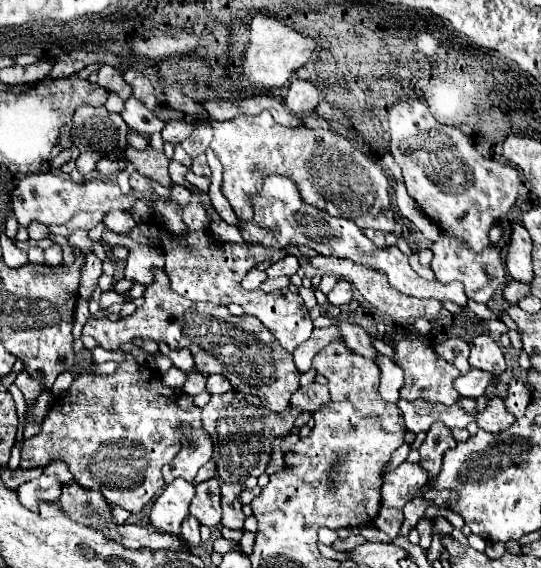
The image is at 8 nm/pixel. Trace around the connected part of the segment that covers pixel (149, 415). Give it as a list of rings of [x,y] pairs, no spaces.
[[[130,352],[124,354],[124,362],[118,364],[116,372],[110,376],[84,374],[72,382],[66,396],[58,396],[54,406],[44,418],[42,432],[34,438],[24,440],[22,446],[22,462],[20,468],[38,468],[48,466],[52,460],[62,460],[68,464],[76,482],[88,490],[98,490],[108,504],[116,504],[132,514],[138,514],[154,496],[164,490],[162,466],[172,462],[182,448],[182,432],[180,424],[188,422],[192,428],[200,428],[201,408],[194,406],[192,410],[182,410],[176,400],[172,400],[162,384],[156,369],[138,364]]]

